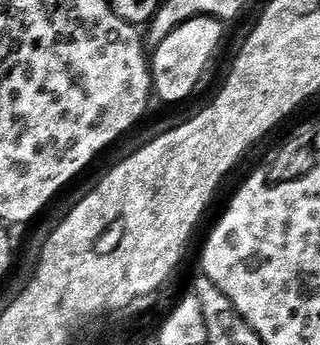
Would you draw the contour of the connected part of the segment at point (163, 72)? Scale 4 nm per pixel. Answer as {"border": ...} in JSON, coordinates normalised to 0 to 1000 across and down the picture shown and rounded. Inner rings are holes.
{"border":[[[606,49],[531,90],[531,101],[519,101],[519,113],[506,113],[506,125],[484,133],[469,154],[475,255],[484,278],[503,281],[525,304],[550,304],[559,293],[581,290],[622,252],[638,209],[659,194],[663,174],[672,171],[675,151],[700,119],[700,84],[706,84],[703,64],[681,49]]]}

